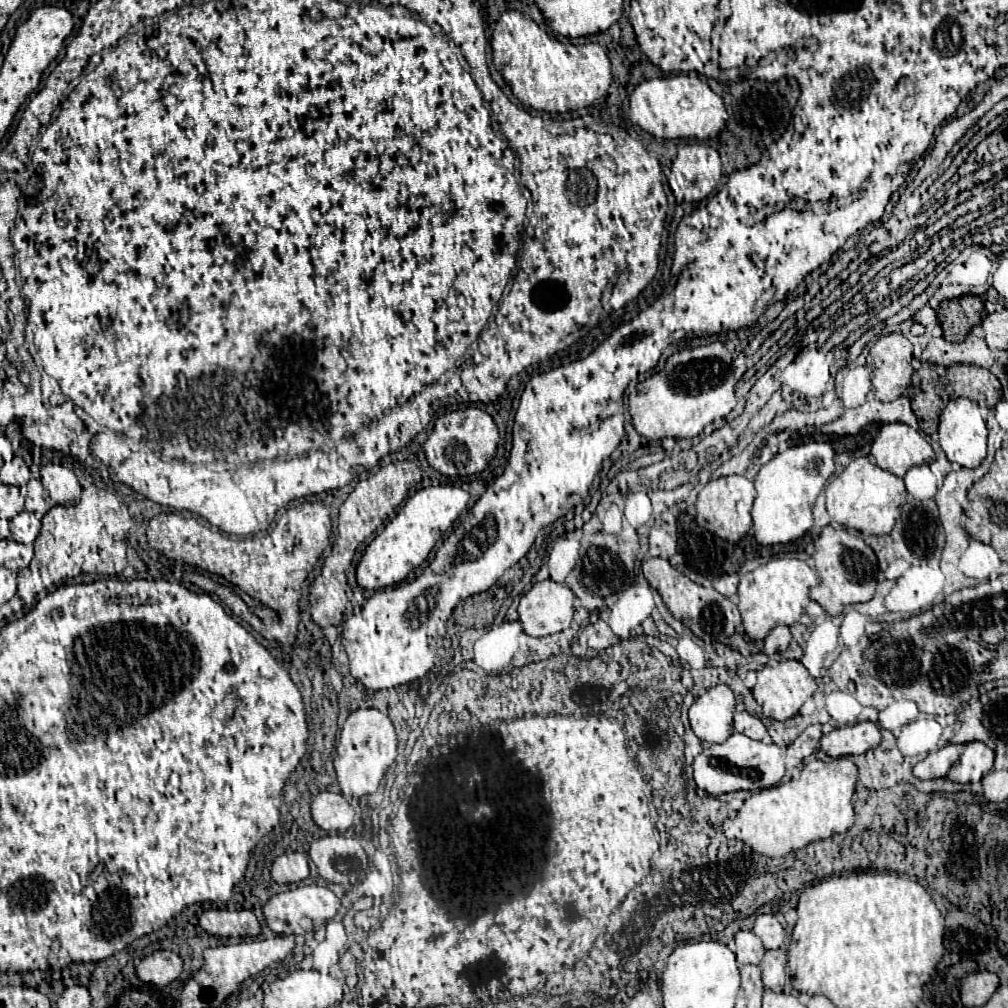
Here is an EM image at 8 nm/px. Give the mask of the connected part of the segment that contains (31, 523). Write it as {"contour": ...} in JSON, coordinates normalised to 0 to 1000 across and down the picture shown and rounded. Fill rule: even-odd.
{"contour":[[[22,507],[14,515],[10,515],[10,529],[18,539],[34,539],[40,529],[40,515],[34,509]]]}

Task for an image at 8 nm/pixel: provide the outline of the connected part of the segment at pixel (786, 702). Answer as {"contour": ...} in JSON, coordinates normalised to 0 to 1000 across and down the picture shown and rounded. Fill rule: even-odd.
{"contour":[[[776,656],[772,660],[760,660],[752,666],[752,678],[746,684],[746,689],[750,693],[750,697],[756,701],[756,707],[764,713],[770,715],[780,715],[784,711],[788,711],[792,707],[792,703],[796,701],[796,697],[800,693],[806,691],[806,688],[810,686],[810,674],[802,668],[802,664],[794,658],[794,656]]]}

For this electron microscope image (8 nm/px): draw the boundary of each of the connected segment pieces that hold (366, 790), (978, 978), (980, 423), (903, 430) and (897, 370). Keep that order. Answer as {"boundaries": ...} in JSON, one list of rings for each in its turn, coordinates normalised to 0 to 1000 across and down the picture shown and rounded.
{"boundaries":[[[[355,703],[347,707],[347,711],[339,721],[331,751],[331,763],[335,769],[335,779],[339,789],[359,791],[373,787],[383,763],[393,753],[393,737],[395,737],[393,727],[385,709],[377,707],[375,703]]],[[[980,963],[960,965],[952,977],[952,989],[958,999],[976,999],[990,981],[990,969]]],[[[944,396],[935,412],[933,412],[933,424],[931,424],[931,432],[933,432],[933,443],[938,449],[942,459],[950,459],[952,463],[970,463],[976,453],[978,453],[978,434],[980,434],[980,426],[976,420],[976,414],[970,406],[968,400],[964,400],[962,396]]],[[[884,420],[875,423],[865,439],[865,453],[871,463],[897,473],[907,461],[923,461],[927,447],[923,439],[899,420]]],[[[893,330],[877,332],[865,342],[863,354],[867,358],[865,383],[868,394],[875,399],[889,398],[895,394],[904,382],[907,370],[903,362],[905,340]]]]}

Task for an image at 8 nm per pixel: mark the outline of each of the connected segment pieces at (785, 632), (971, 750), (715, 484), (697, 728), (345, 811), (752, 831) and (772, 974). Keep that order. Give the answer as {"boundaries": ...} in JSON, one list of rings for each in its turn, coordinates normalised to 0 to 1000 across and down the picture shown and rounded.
{"boundaries":[[[[768,622],[762,628],[762,632],[758,634],[756,648],[760,648],[760,650],[776,648],[776,646],[780,646],[780,642],[782,642],[784,636],[786,636],[786,630],[784,630],[784,624],[782,622]]],[[[964,735],[956,741],[952,753],[944,759],[940,773],[948,777],[966,777],[972,775],[986,761],[986,743]]],[[[724,471],[724,473],[714,473],[704,477],[694,489],[692,489],[692,497],[690,497],[690,519],[698,525],[702,525],[704,529],[730,539],[734,537],[746,523],[746,513],[744,513],[744,505],[746,505],[746,497],[750,493],[750,485],[748,479],[742,477],[736,471]]],[[[722,680],[704,682],[683,703],[683,713],[690,731],[700,737],[720,735],[728,725],[728,701],[730,693]]],[[[315,787],[310,795],[312,816],[325,826],[339,826],[349,818],[351,803],[337,787]]],[[[831,751],[823,755],[804,755],[798,759],[798,763],[784,773],[782,777],[756,783],[754,787],[748,787],[744,793],[738,795],[738,801],[732,805],[728,813],[718,814],[718,826],[722,832],[734,832],[740,838],[744,838],[748,844],[760,848],[760,850],[778,850],[784,844],[796,842],[806,834],[825,830],[829,826],[839,826],[847,818],[847,781],[851,775],[851,765],[847,763],[847,757],[841,751]]],[[[770,941],[770,943],[760,943],[756,955],[754,955],[754,963],[756,963],[756,973],[758,979],[774,985],[780,973],[780,943],[778,941]]]]}

